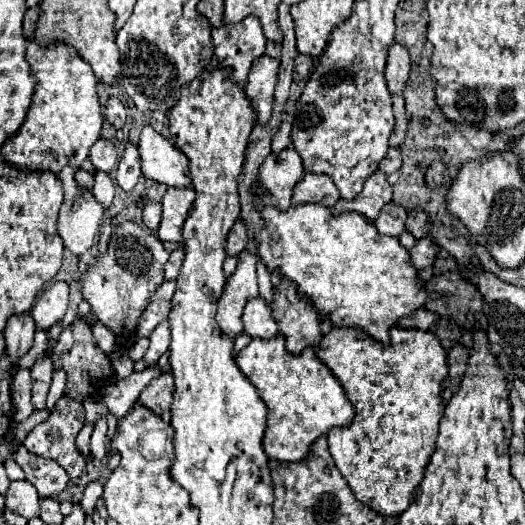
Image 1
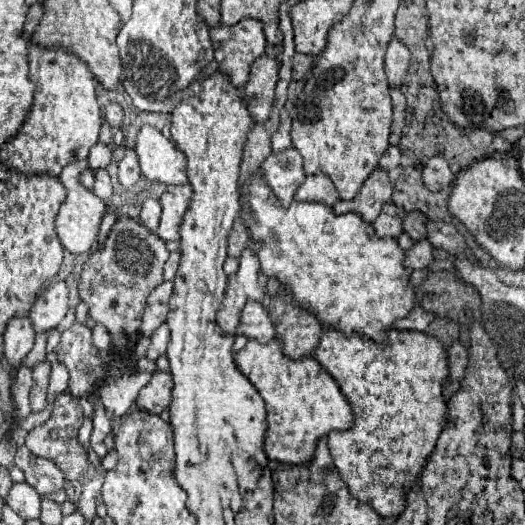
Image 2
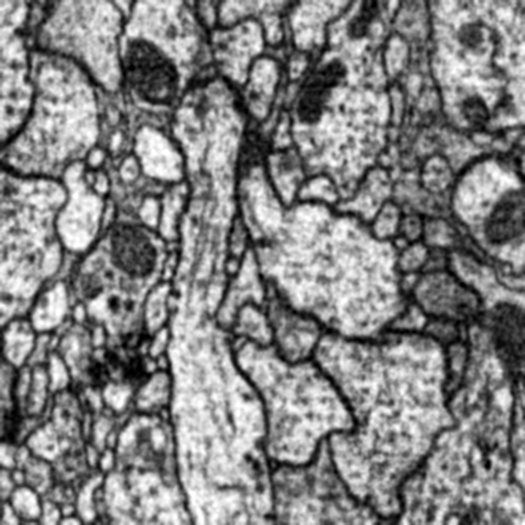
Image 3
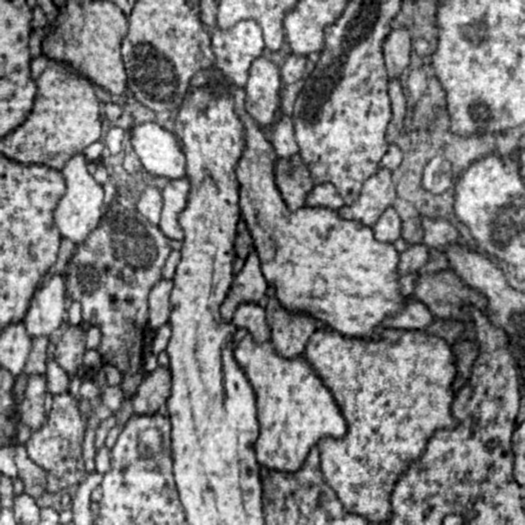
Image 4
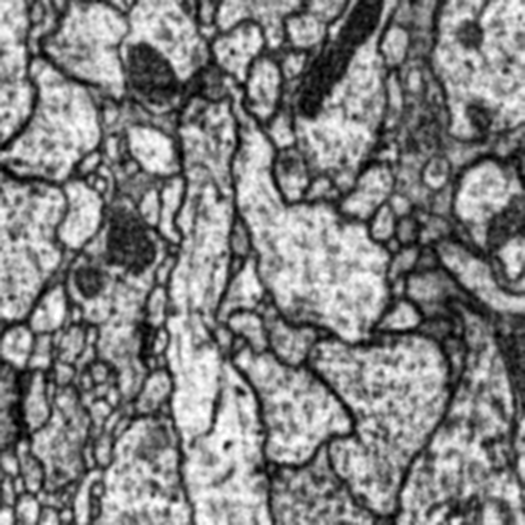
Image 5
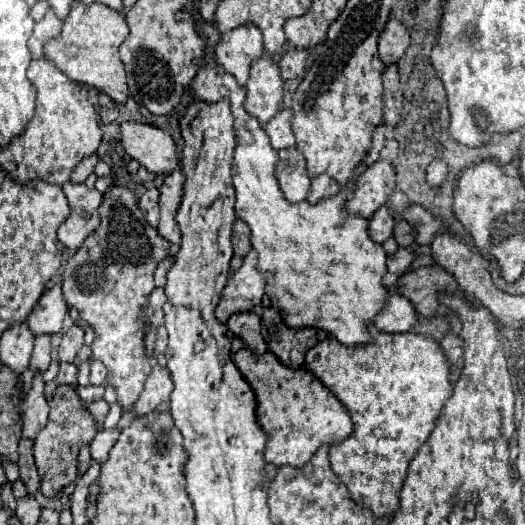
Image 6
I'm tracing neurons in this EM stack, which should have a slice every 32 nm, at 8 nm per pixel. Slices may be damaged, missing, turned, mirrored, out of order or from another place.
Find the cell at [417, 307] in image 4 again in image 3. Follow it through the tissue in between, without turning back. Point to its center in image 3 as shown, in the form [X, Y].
[417, 319]

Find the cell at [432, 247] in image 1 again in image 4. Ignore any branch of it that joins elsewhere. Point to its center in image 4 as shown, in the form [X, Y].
[418, 255]

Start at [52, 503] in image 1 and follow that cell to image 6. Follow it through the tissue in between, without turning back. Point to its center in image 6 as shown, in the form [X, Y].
[49, 524]

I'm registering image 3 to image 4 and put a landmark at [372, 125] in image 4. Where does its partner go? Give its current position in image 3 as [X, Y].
[370, 120]

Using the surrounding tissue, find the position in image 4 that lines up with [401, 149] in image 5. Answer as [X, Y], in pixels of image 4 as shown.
[403, 153]

